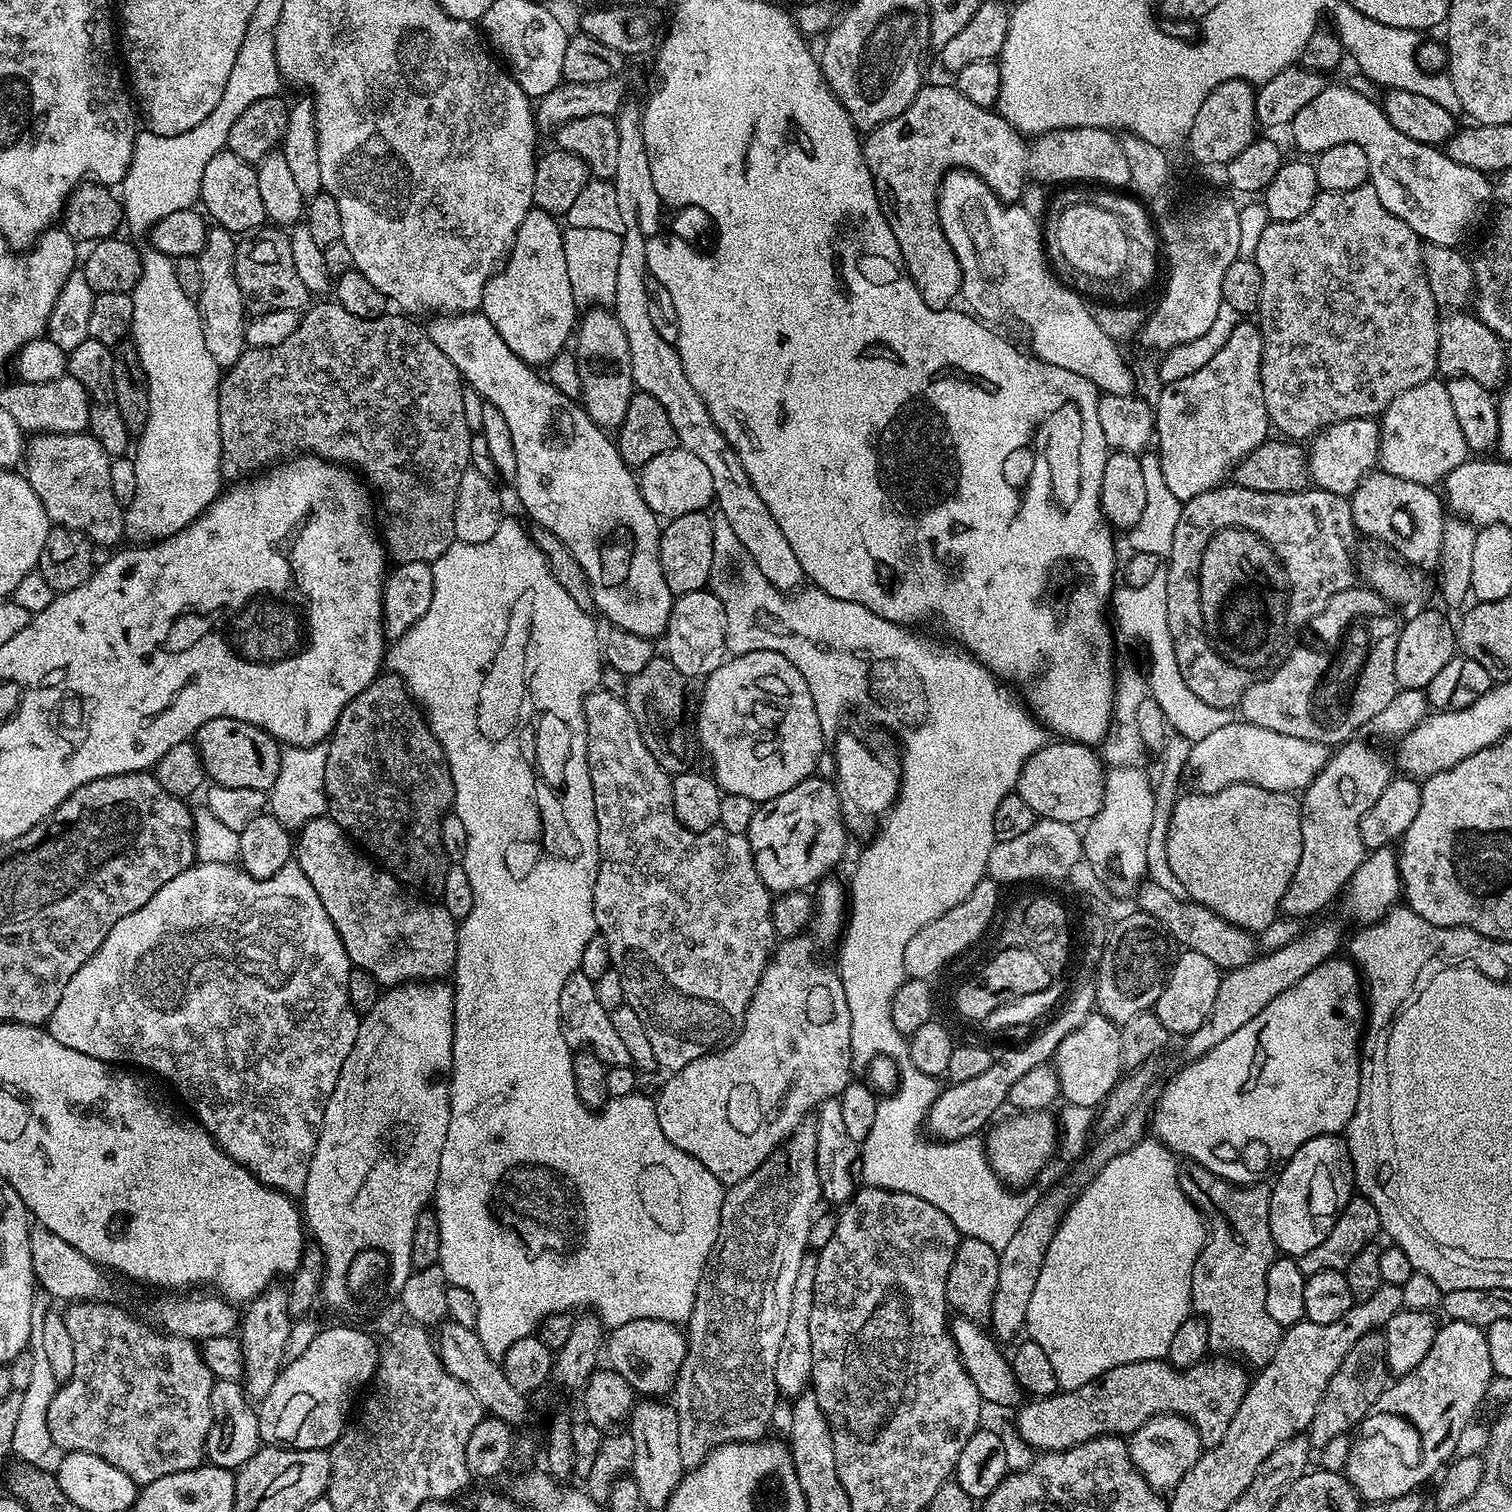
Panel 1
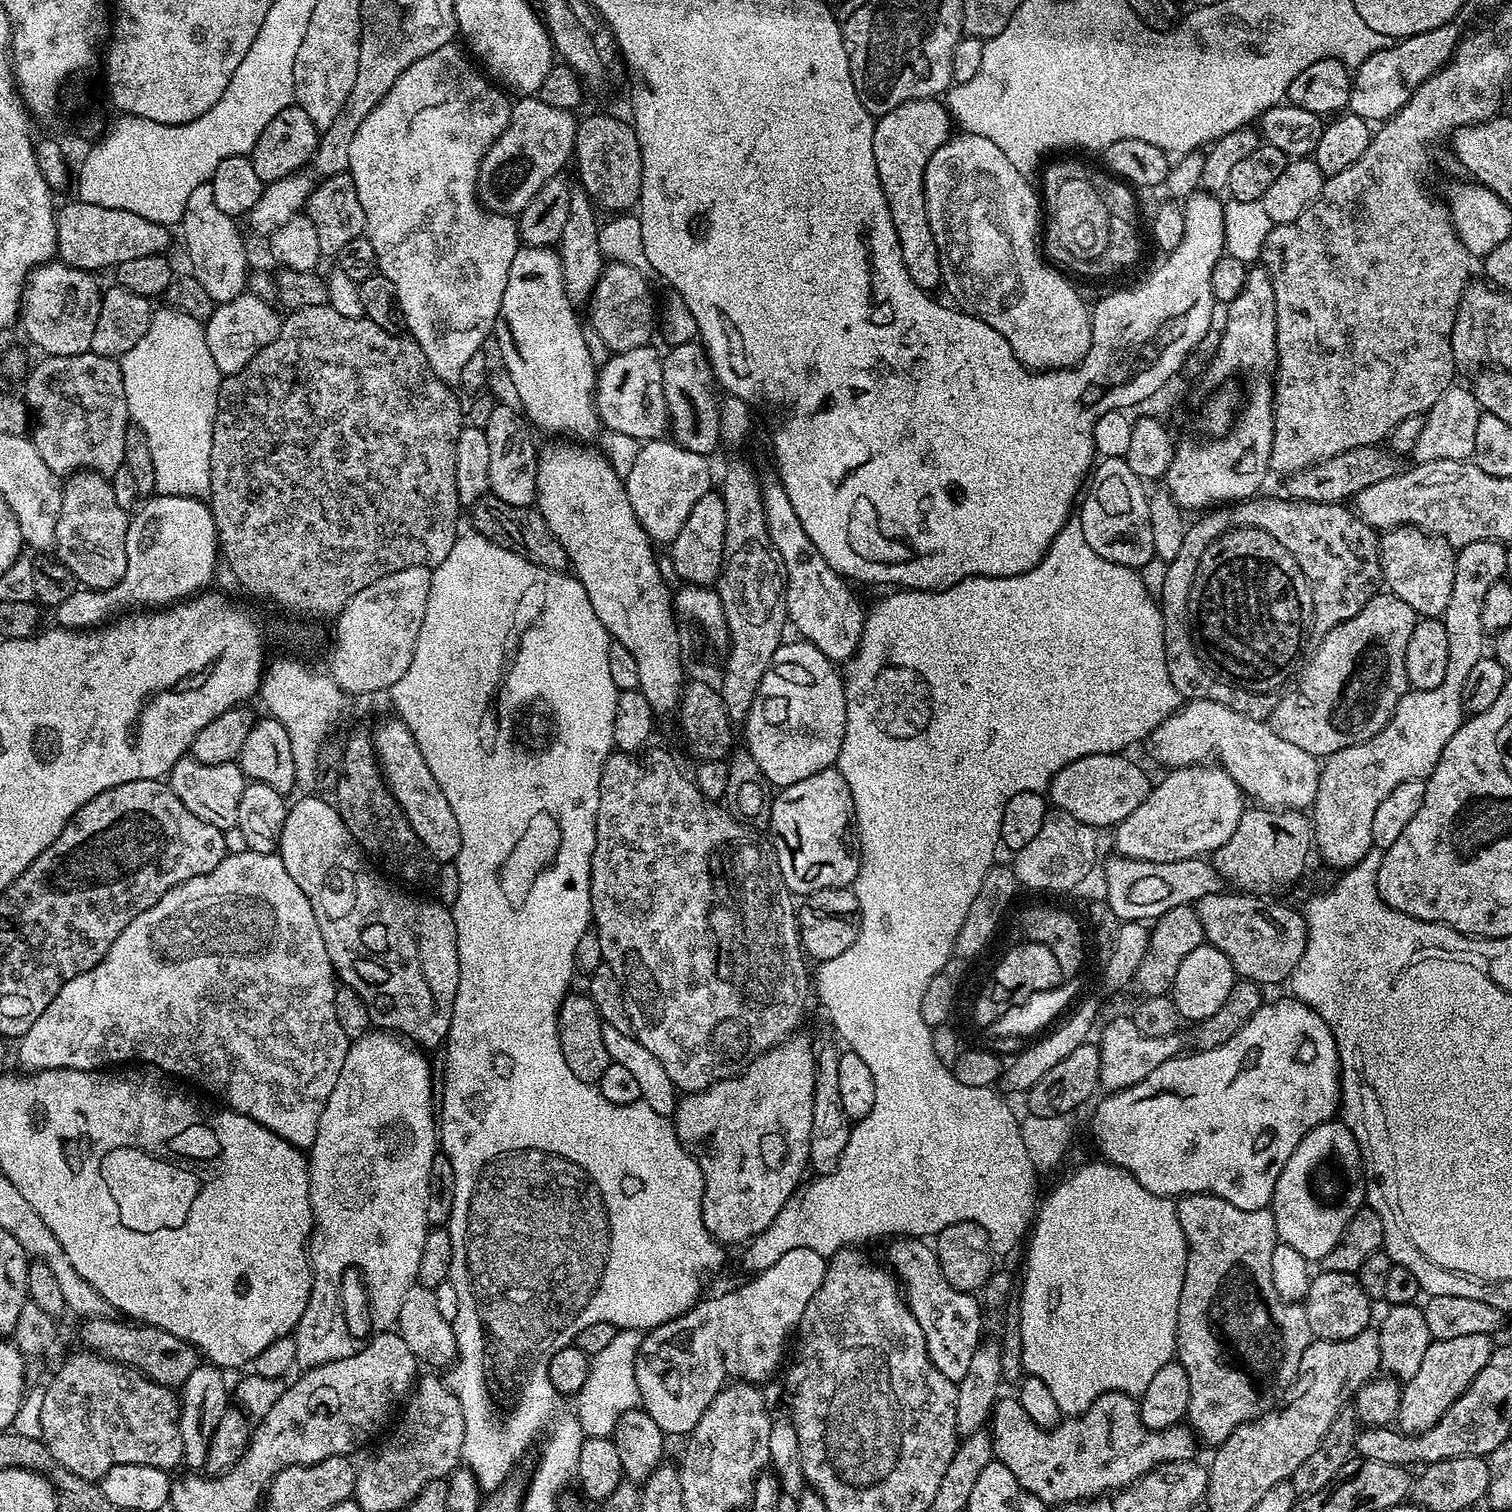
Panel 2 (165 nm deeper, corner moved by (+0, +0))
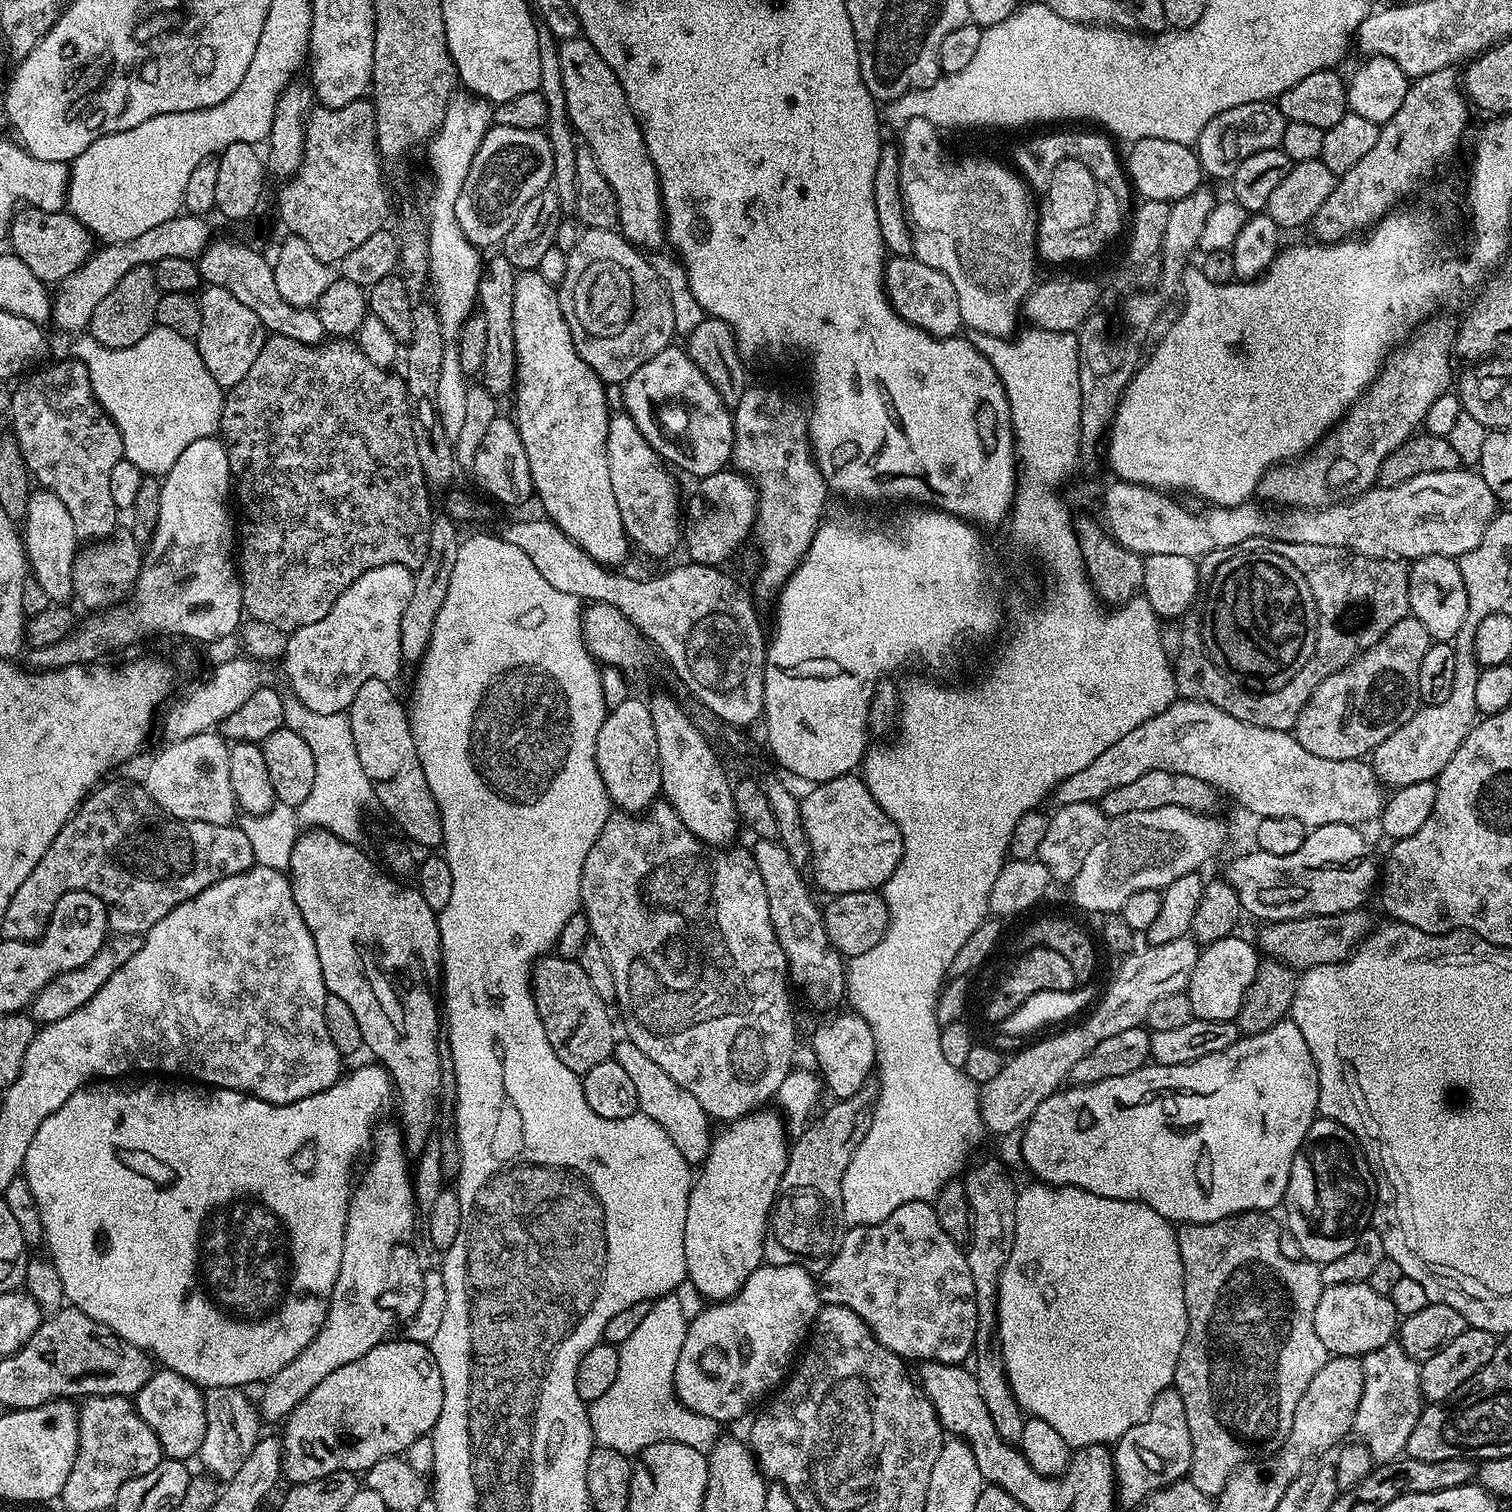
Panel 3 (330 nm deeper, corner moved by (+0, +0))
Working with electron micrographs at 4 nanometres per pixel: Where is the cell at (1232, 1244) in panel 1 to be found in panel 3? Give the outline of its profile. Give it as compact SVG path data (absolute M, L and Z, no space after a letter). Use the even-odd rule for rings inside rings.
M1242 1212L1239 1216L1227 1216L1218 1222L1182 1224L1176 1228L1178 1254L1182 1254L1182 1270L1184 1271L1188 1333L1186 1342L1182 1346L1182 1354L1178 1358L1174 1387L1176 1393L1182 1398L1182 1406L1186 1406L1186 1426L1190 1426L1192 1457L1187 1479L1191 1480L1194 1486L1198 1486L1198 1490L1202 1490L1202 1494L1206 1494L1209 1498L1220 1495L1228 1477L1240 1465L1275 1456L1280 1451L1280 1447L1292 1432L1294 1410L1298 1410L1298 1402L1302 1394L1306 1394L1310 1386L1310 1378L1314 1378L1314 1374L1318 1374L1318 1370L1322 1370L1322 1366L1330 1359L1326 1346L1322 1346L1322 1338L1318 1338L1318 1330L1314 1330L1314 1310L1318 1306L1318 1298L1325 1290L1320 1277L1320 1265L1306 1259L1286 1258L1286 1254L1282 1254L1280 1245L1281 1225L1276 1225L1270 1217L1271 1215L1262 1212Z

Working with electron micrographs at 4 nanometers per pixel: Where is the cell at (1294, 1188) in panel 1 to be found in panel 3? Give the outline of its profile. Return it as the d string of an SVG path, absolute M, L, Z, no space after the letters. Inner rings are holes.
M1317 1118L1310 1126L1310 1130L1306 1134L1306 1138L1302 1142L1302 1146L1294 1154L1294 1162L1290 1166L1290 1178L1288 1185L1284 1191L1282 1201L1282 1209L1284 1208L1284 1216L1288 1219L1286 1224L1287 1231L1294 1234L1294 1238L1298 1238L1298 1246L1302 1246L1302 1254L1304 1259L1312 1261L1313 1264L1325 1264L1326 1262L1334 1262L1334 1258L1342 1258L1342 1254L1347 1254L1354 1247L1354 1242L1358 1242L1358 1234L1363 1228L1369 1227L1372 1223L1372 1212L1376 1209L1376 1179L1372 1177L1372 1171L1368 1165L1368 1160L1364 1156L1360 1143L1356 1140L1356 1135L1346 1126L1342 1126L1336 1120L1325 1120Z

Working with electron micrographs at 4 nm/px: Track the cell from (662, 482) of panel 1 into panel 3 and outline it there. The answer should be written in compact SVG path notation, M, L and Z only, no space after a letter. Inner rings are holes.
M620 410L618 414L609 415L608 417L608 437L606 438L606 462L610 462L610 486L614 486L614 499L618 501L618 514L622 514L622 526L624 532L628 535L629 541L633 545L636 544L648 556L668 556L677 547L682 544L682 500L676 497L676 484L672 481L673 473L666 467L665 461L660 459L660 455L654 451L646 442L646 438L642 438L642 434L638 430L638 426L634 426L634 422L628 417L627 412Z

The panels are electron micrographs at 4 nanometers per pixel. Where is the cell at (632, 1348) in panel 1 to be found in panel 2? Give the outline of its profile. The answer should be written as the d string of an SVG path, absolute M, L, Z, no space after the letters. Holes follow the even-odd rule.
M795 1248L782 1254L769 1269L755 1273L741 1288L733 1292L724 1292L721 1296L701 1299L687 1312L670 1322L643 1333L634 1362L634 1377L637 1379L639 1403L644 1412L658 1422L665 1437L687 1437L698 1426L698 1418L706 1406L714 1400L721 1390L733 1378L744 1382L761 1382L772 1376L772 1371L780 1364L784 1356L784 1347L788 1344L788 1335L800 1327L800 1319L810 1306L810 1298L818 1294L825 1278L827 1259L816 1250Z

